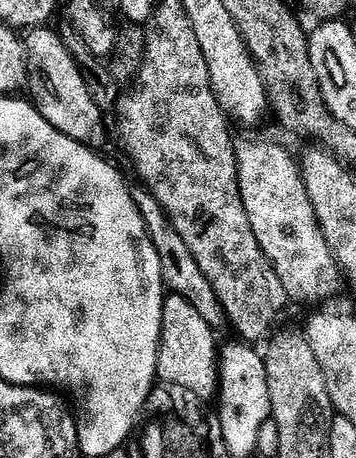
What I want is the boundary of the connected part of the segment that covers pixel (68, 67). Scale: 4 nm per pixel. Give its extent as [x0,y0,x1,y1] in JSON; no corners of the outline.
[24,25,102,144]

